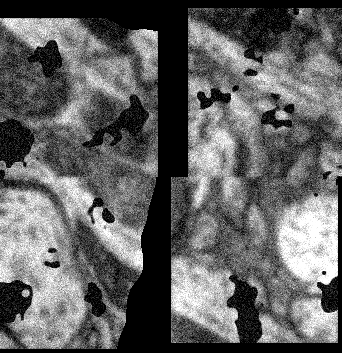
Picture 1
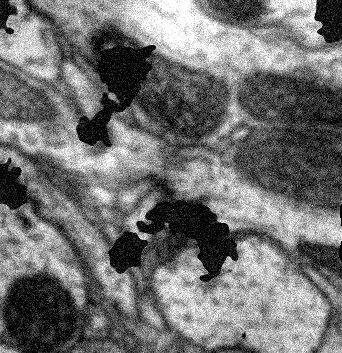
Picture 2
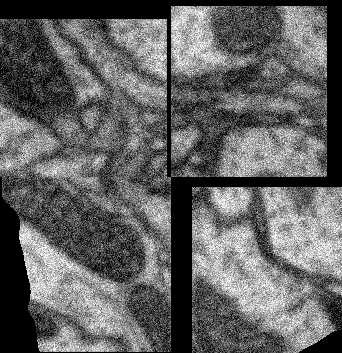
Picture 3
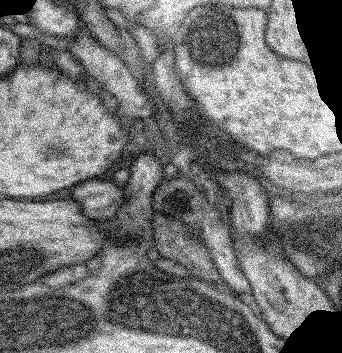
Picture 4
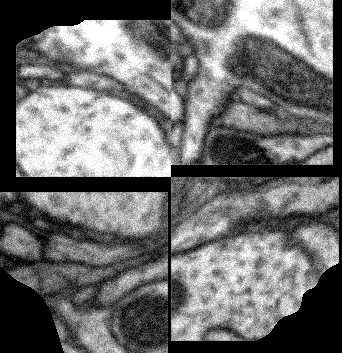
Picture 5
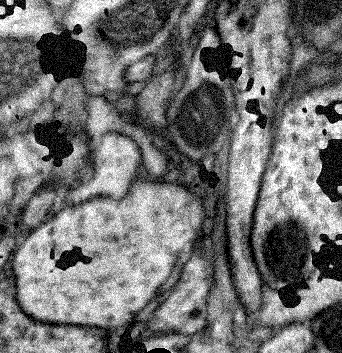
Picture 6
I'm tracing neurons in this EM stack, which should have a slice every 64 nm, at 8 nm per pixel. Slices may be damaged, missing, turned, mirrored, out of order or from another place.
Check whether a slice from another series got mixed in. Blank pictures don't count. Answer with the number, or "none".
none

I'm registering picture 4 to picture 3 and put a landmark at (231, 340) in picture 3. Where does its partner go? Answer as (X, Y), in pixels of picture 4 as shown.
(0, 263)

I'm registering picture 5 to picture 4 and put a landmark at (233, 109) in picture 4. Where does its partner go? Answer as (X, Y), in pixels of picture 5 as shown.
(225, 254)

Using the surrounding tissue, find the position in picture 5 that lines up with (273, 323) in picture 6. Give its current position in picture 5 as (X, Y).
(82, 336)

